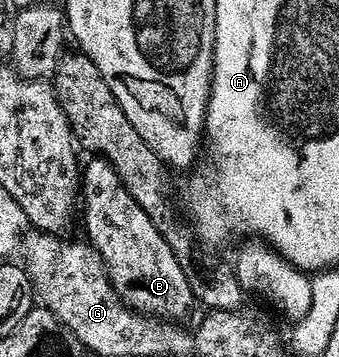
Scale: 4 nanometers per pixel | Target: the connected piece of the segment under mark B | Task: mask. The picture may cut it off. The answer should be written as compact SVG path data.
M90 158L90 161L85 161L84 171L80 176L80 194L86 200L86 236L90 239L90 244L95 248L97 259L101 260L106 266L106 272L110 275L110 287L114 289L115 294L122 299L122 303L133 308L135 312L165 320L167 322L182 322L182 319L190 312L190 307L195 307L196 301L192 294L192 286L188 286L188 277L186 272L180 266L180 262L176 262L176 254L172 254L172 246L168 246L168 242L164 242L164 238L160 234L160 230L156 230L156 226L152 222L152 218L140 206L140 202L136 202L136 198L132 198L132 194L128 194L128 190L124 186L124 182L120 182L120 174L116 174L116 170L106 160L101 158Z

